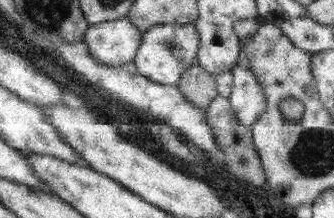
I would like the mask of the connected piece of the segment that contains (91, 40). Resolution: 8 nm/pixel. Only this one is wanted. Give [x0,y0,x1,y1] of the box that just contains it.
[85,17,142,67]

